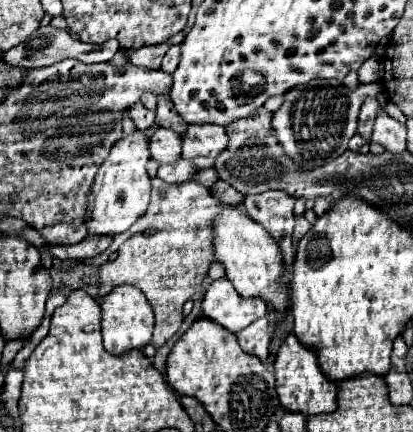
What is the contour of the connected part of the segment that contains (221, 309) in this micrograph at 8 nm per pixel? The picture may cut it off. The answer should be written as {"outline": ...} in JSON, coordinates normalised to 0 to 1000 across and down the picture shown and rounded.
{"outline":[[[540,641],[506,660],[487,701],[487,720],[492,734],[574,775],[613,743],[637,734],[646,725],[646,706],[632,692],[588,692],[574,683],[564,655]]]}

